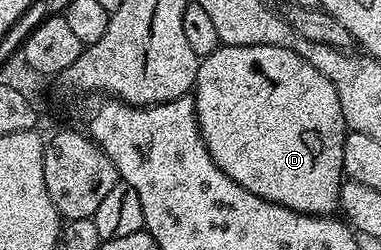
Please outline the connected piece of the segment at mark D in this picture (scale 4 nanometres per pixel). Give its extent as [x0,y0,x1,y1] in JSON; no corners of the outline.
[195,45,347,216]

